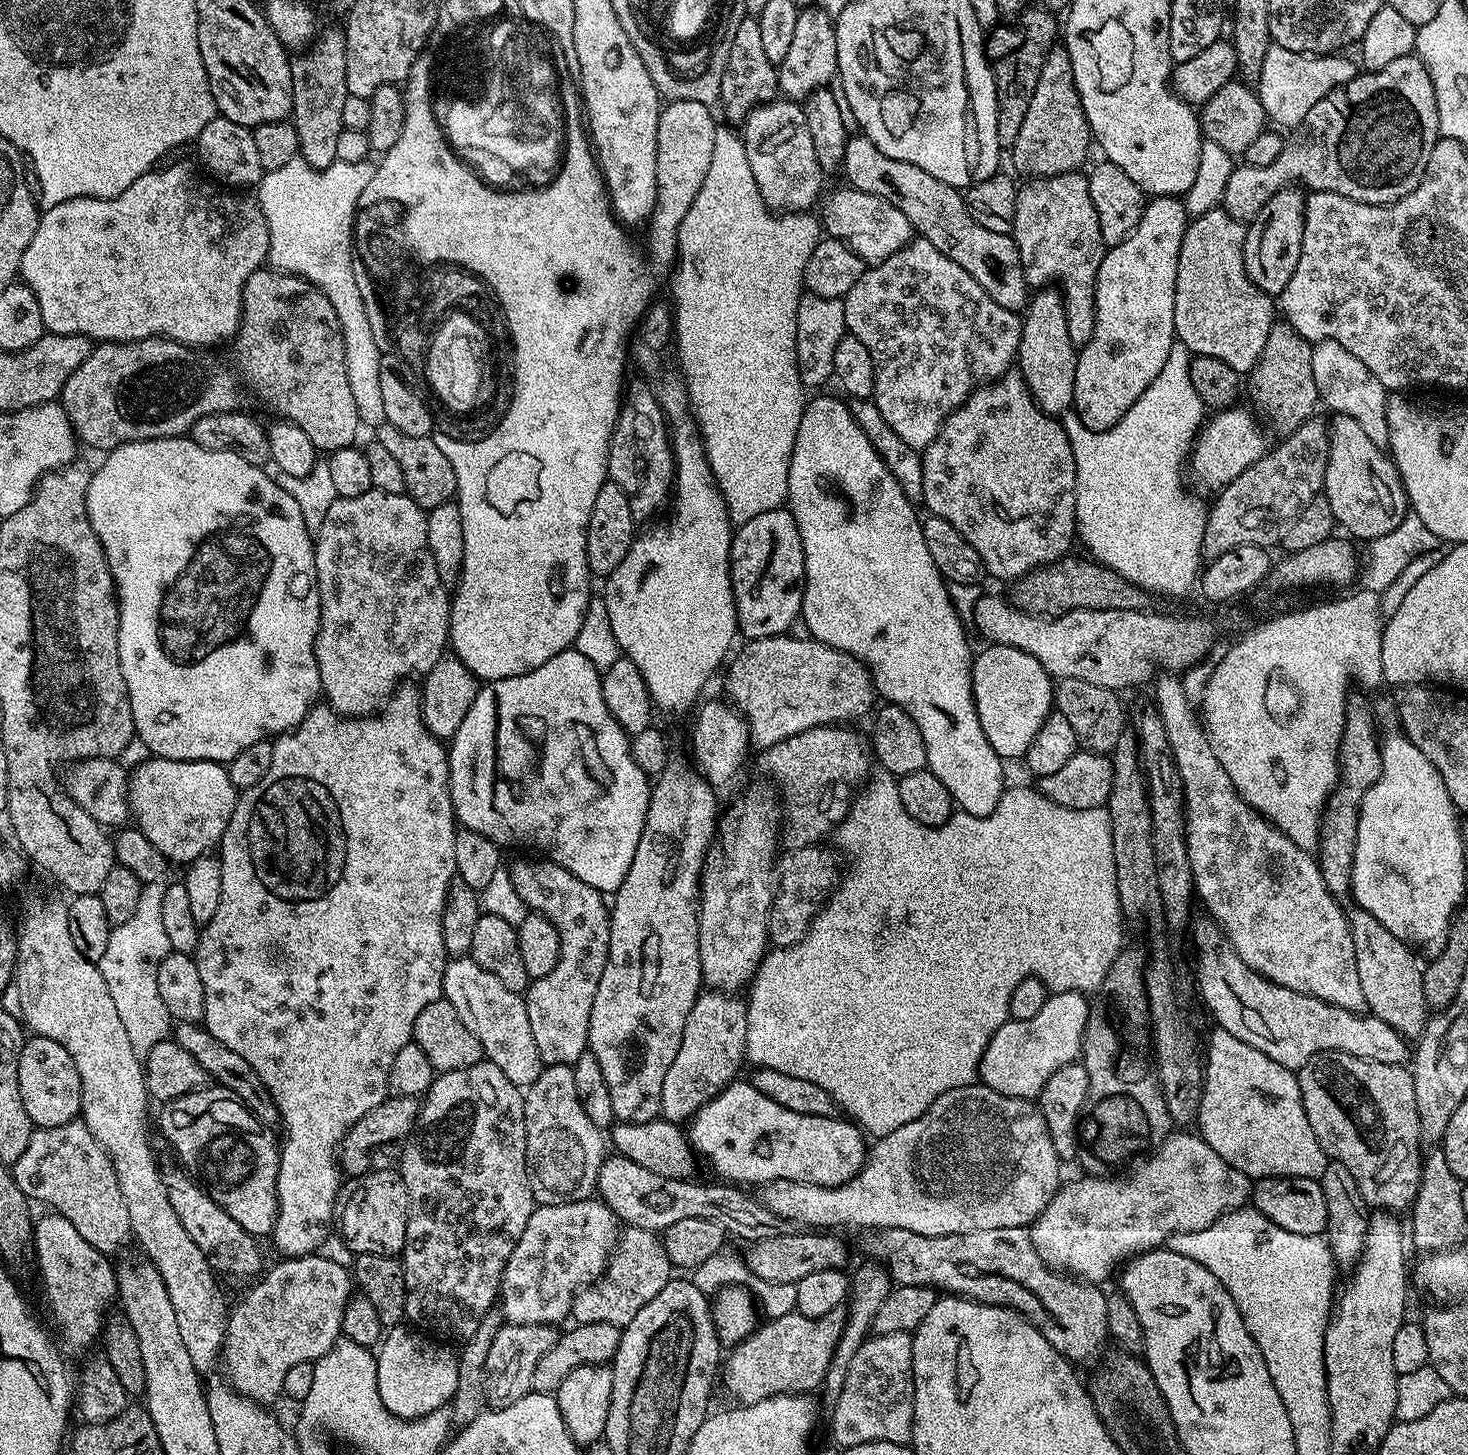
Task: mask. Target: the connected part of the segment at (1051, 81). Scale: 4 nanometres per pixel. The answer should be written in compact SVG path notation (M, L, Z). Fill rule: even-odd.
M1053 46L1042 62L1042 74L1038 74L1038 86L1034 86L1034 98L1030 98L1026 118L1022 121L1022 127L1018 129L1018 138L1014 138L1010 146L1012 164L1024 178L1066 174L1083 169L1083 164L1089 163L1088 147L1093 147L1094 137L1088 126L1088 114L1084 103L1074 86L1074 66L1070 66L1070 54L1062 46Z

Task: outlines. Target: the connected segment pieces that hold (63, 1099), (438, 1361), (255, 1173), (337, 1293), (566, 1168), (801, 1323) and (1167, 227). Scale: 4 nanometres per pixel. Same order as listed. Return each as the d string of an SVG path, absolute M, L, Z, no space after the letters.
M35 1034L29 1035L21 1043L20 1057L18 1058L18 1094L22 1094L22 1106L26 1106L26 1114L30 1122L37 1128L62 1126L66 1122L77 1119L80 1114L80 1079L78 1068L74 1066L74 1058L54 1038L46 1038Z
M397 1326L385 1331L379 1345L376 1357L376 1381L378 1382L378 1394L382 1398L382 1406L390 1410L403 1420L416 1420L419 1416L430 1414L434 1410L445 1407L451 1401L454 1389L458 1386L458 1362L459 1355L451 1352L447 1343L417 1330L415 1327Z
M205 1086L195 1092L188 1092L167 1101L160 1112L160 1132L172 1143L174 1151L180 1155L179 1163L246 1230L251 1236L257 1238L271 1237L272 1227L276 1221L278 1210L278 1198L276 1187L278 1186L278 1170L280 1169L280 1150L278 1140L272 1137L273 1133L260 1123L260 1119L244 1105L241 1100L231 1094L226 1094L219 1086Z
M320 1255L281 1259L231 1309L222 1368L228 1371L227 1383L261 1406L281 1399L286 1373L298 1362L320 1360L341 1339L342 1314L353 1295L354 1280L347 1267Z
M571 1064L541 1067L538 1078L524 1092L524 1117L528 1185L533 1201L541 1205L589 1199L596 1191L598 1170L606 1155L606 1136L582 1110Z
M843 1307L830 1310L822 1318L806 1318L798 1311L761 1323L756 1331L727 1353L722 1364L722 1384L737 1405L762 1402L787 1392L812 1394L823 1385L830 1358L842 1338L842 1326L848 1317Z
M1158 196L1149 199L1145 203L1144 213L1136 229L1121 244L1108 248L1104 253L1102 262L1098 266L1098 278L1096 279L1096 321L1094 322L1094 334L1090 338L1090 342L1086 342L1079 349L1076 357L1074 398L1072 399L1074 410L1080 415L1080 421L1092 432L1101 432L1107 428L1113 428L1124 417L1126 410L1130 410L1130 406L1134 406L1134 402L1138 402L1138 398L1142 398L1146 386L1150 386L1150 382L1154 382L1154 378L1158 374L1162 374L1162 366L1166 362L1166 354L1170 354L1173 344L1177 343L1176 327L1174 326L1174 294L1176 293L1176 279L1178 278L1178 254L1182 246L1184 231L1188 228L1189 223L1190 217L1184 208L1183 199L1174 196Z

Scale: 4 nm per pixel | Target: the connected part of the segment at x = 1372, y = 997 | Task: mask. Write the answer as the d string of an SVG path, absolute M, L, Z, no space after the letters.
M1359 906L1349 907L1346 912L1350 938L1354 938L1354 962L1358 966L1358 982L1362 982L1362 998L1367 1011L1382 1018L1398 1034L1406 1038L1419 1038L1428 1021L1430 1009L1426 996L1422 994L1422 974L1424 973L1417 953L1403 944L1374 914Z

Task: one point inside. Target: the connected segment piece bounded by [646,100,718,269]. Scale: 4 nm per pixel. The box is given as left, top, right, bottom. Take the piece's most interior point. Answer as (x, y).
(686, 131)

